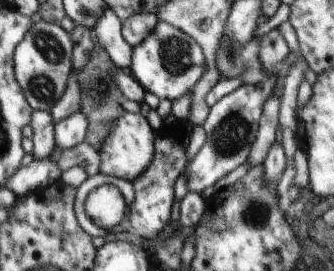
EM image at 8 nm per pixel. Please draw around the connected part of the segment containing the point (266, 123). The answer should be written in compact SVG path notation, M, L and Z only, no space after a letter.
M276 87L272 89L272 95L266 99L262 107L262 118L259 120L257 139L252 145L248 163L252 166L263 165L270 147L276 142L276 129L279 124L280 92Z

